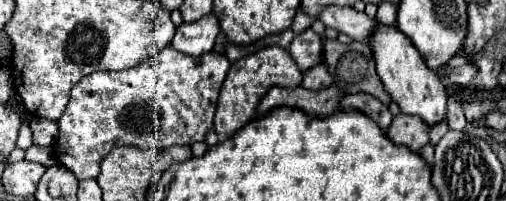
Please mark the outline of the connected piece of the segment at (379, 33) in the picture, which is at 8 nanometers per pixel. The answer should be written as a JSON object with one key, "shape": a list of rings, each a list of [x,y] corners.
{"shape":[[[378,22],[368,44],[372,46],[378,76],[384,82],[386,92],[400,106],[400,110],[404,114],[420,116],[430,126],[440,122],[446,112],[446,98],[448,98],[446,88],[442,84],[442,78],[434,70],[430,70],[426,66],[426,62],[420,58],[418,50],[412,46],[412,42],[406,38],[406,34],[402,34],[396,26]]]}

